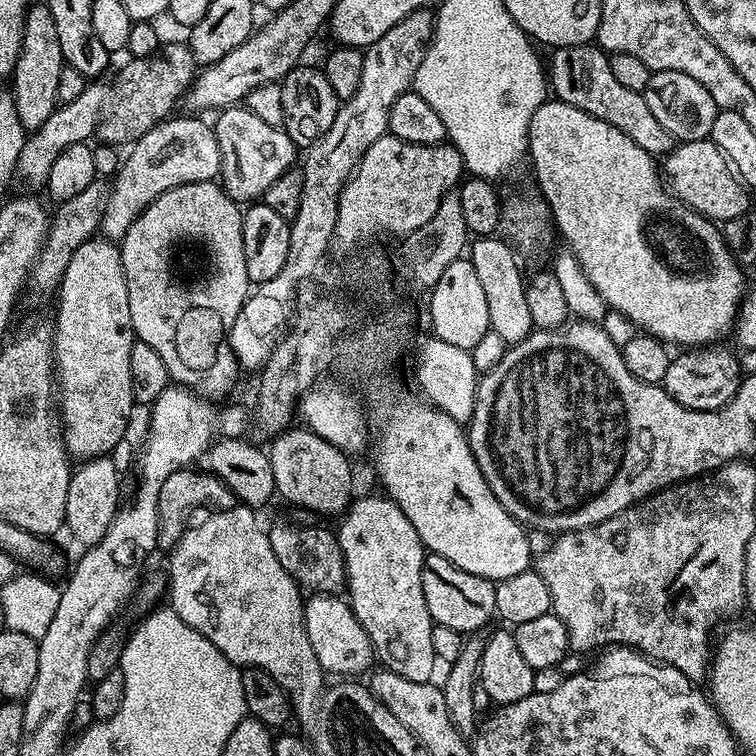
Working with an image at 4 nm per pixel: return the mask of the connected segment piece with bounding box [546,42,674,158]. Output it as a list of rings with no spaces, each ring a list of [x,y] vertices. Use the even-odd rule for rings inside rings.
[[[589,42],[569,48],[557,48],[551,55],[552,65],[547,65],[546,75],[555,99],[578,106],[578,110],[586,110],[586,114],[602,122],[610,122],[610,126],[622,130],[626,138],[642,146],[642,150],[646,150],[654,158],[663,158],[672,151],[674,138],[668,133],[666,126],[662,126],[662,122],[658,122],[658,118],[650,114],[650,106],[646,106],[641,93],[626,90],[626,86],[621,86],[618,78],[614,78],[612,61],[603,48]]]

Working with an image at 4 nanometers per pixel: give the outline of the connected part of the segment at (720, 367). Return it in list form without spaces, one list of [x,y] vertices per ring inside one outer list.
[[[701,346],[672,356],[670,370],[662,385],[682,406],[699,412],[717,412],[727,407],[739,394],[742,371],[736,356],[724,346]]]

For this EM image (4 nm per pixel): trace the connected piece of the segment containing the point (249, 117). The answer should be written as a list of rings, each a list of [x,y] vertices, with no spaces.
[[[232,105],[217,116],[213,128],[218,138],[221,187],[239,204],[257,201],[295,165],[297,147],[285,130],[267,125],[246,106]]]

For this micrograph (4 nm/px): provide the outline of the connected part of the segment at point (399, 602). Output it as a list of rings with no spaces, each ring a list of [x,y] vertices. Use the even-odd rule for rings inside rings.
[[[364,496],[353,499],[352,503],[348,505],[346,511],[343,513],[342,519],[344,521],[340,524],[340,529],[335,529],[334,535],[337,542],[340,544],[340,549],[344,555],[344,575],[346,577],[346,599],[352,605],[352,612],[358,618],[358,622],[362,626],[362,630],[366,630],[366,634],[370,638],[373,651],[378,657],[387,671],[398,674],[402,678],[410,678],[410,682],[429,682],[433,679],[432,671],[438,668],[438,661],[434,654],[434,638],[432,637],[433,623],[430,610],[426,606],[426,594],[422,594],[422,570],[424,569],[424,558],[426,549],[421,544],[416,527],[410,522],[410,518],[406,518],[406,514],[402,514],[402,510],[393,500],[380,496]]]

